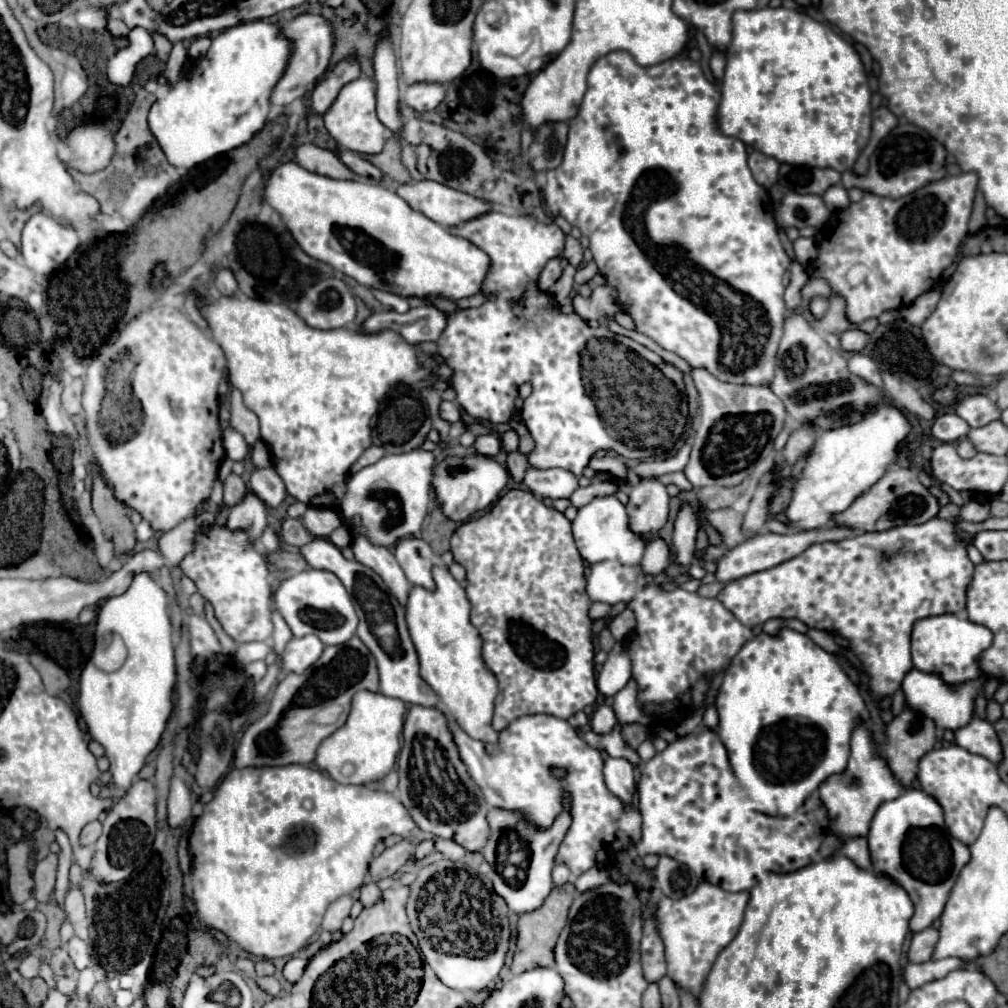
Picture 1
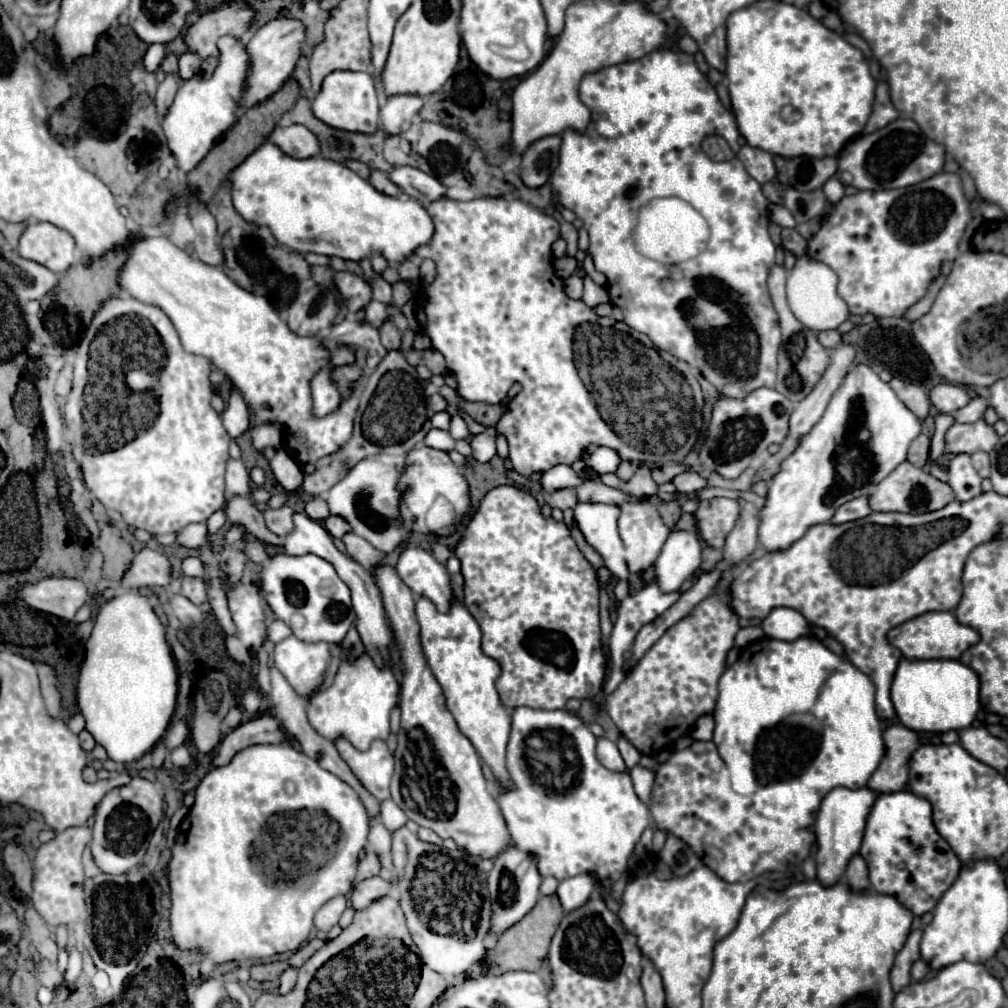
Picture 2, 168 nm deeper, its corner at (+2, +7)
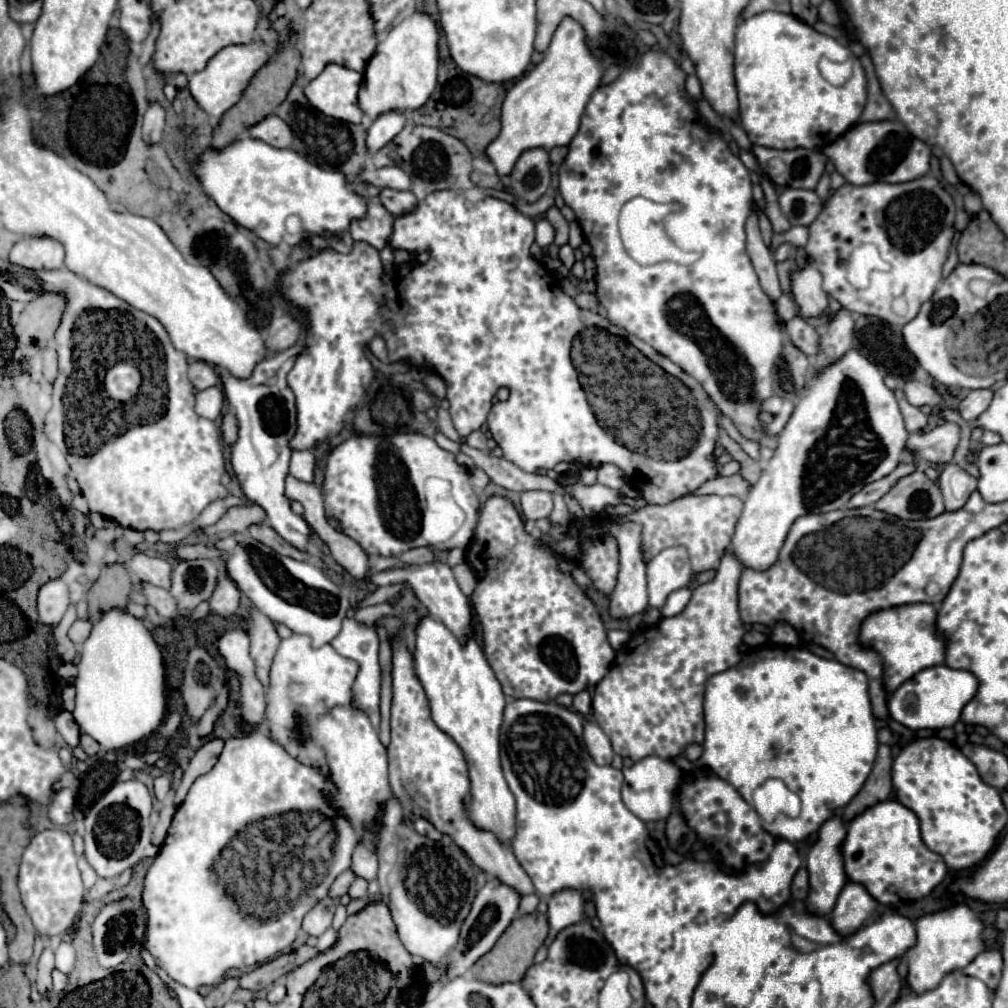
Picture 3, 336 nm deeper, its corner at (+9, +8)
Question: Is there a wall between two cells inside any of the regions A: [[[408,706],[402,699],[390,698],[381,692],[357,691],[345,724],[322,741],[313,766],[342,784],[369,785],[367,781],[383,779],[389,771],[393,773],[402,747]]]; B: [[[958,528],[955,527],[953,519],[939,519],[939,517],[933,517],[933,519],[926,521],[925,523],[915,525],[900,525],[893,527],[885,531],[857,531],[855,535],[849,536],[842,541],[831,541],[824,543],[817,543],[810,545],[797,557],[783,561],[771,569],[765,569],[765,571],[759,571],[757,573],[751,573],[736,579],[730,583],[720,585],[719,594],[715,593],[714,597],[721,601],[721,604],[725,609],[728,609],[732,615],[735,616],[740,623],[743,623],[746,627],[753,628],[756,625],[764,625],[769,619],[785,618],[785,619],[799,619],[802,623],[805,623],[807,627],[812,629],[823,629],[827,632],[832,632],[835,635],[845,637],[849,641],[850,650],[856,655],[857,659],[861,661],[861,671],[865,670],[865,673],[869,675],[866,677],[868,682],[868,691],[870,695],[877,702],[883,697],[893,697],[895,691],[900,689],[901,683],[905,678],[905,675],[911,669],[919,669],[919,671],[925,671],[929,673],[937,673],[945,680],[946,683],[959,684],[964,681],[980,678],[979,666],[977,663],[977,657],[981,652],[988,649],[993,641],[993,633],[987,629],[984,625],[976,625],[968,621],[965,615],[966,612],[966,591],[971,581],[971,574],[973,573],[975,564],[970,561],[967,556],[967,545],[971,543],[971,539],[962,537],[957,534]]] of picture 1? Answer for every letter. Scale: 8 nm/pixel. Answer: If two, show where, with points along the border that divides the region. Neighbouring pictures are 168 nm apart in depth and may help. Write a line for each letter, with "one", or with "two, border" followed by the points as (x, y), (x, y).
A: one
B: two, border (962, 615), (944, 612), (920, 618), (912, 625), (909, 646), (911, 662), (914, 668)

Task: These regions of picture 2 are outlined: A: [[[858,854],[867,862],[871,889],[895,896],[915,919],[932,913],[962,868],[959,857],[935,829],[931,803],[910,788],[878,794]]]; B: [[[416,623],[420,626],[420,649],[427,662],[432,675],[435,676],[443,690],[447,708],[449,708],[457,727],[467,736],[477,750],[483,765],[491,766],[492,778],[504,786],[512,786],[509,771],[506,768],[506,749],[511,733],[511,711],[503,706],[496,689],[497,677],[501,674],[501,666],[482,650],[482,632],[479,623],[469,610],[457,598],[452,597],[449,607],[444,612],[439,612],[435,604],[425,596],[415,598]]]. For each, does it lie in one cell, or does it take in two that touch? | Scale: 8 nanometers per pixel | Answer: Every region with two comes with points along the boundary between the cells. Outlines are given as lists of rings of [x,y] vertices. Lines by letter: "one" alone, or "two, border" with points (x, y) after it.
A: one
B: one

